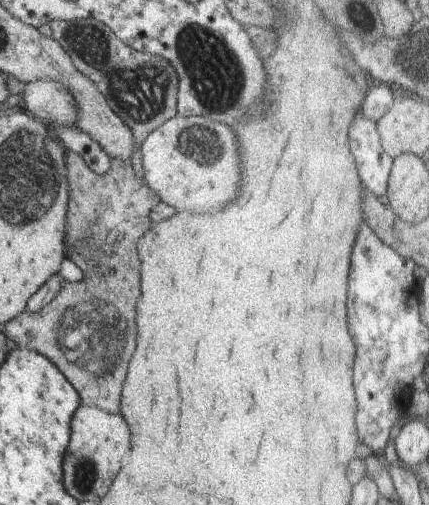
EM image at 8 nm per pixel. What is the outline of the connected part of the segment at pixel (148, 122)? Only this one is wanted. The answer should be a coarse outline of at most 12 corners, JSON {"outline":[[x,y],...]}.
{"outline":[[53,20],[53,38],[131,128],[138,149],[178,116],[179,77],[98,20]]}

